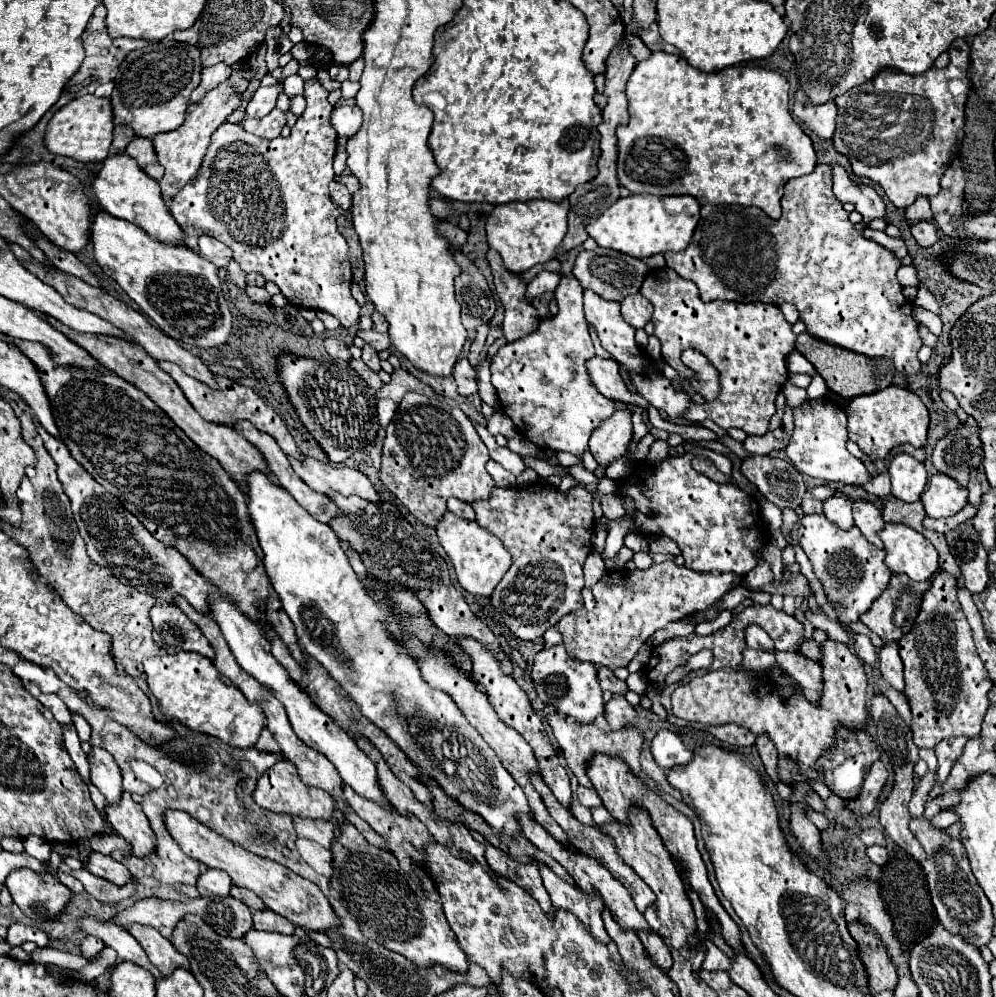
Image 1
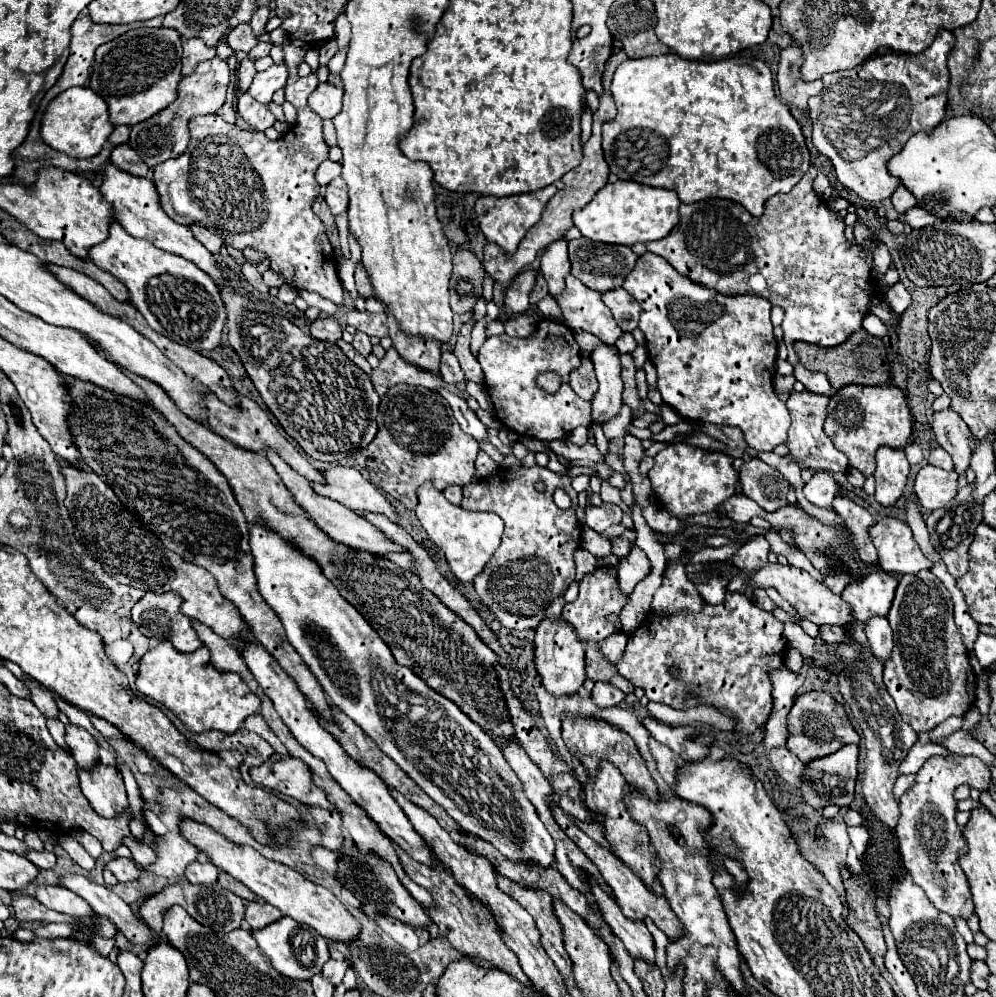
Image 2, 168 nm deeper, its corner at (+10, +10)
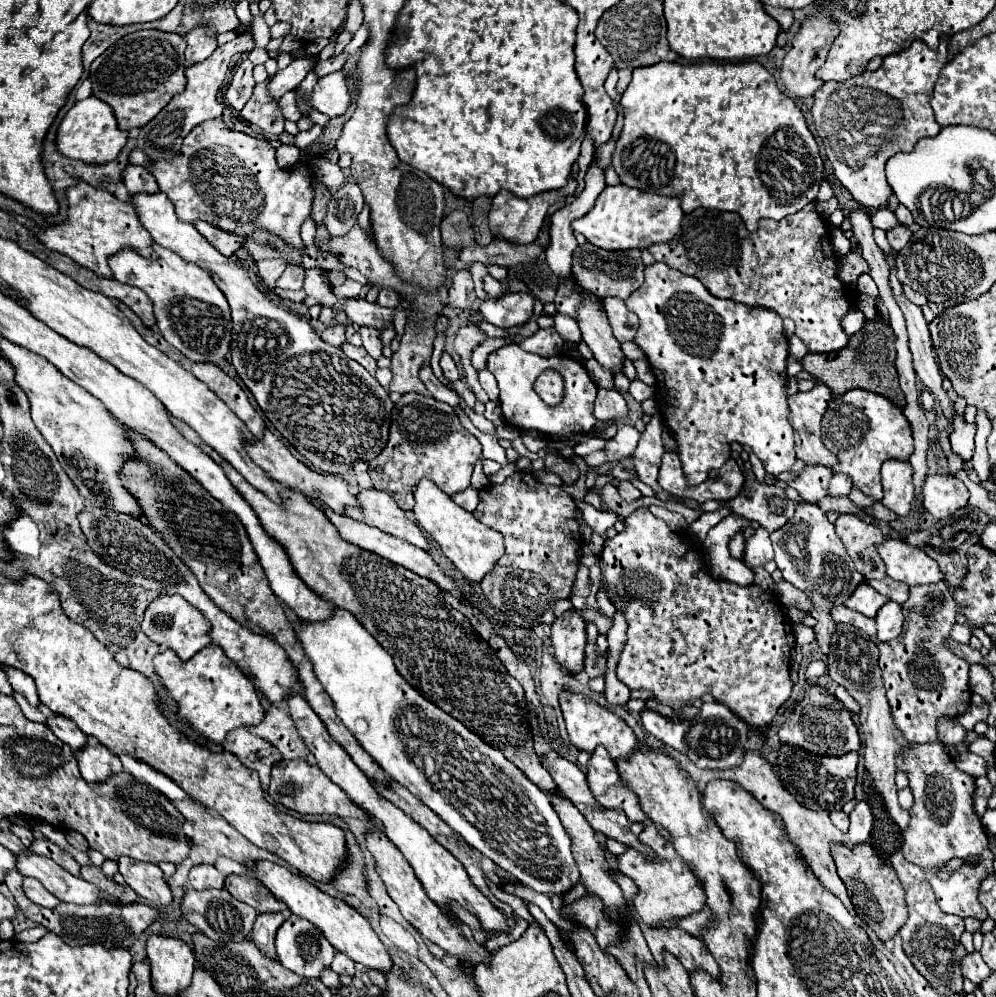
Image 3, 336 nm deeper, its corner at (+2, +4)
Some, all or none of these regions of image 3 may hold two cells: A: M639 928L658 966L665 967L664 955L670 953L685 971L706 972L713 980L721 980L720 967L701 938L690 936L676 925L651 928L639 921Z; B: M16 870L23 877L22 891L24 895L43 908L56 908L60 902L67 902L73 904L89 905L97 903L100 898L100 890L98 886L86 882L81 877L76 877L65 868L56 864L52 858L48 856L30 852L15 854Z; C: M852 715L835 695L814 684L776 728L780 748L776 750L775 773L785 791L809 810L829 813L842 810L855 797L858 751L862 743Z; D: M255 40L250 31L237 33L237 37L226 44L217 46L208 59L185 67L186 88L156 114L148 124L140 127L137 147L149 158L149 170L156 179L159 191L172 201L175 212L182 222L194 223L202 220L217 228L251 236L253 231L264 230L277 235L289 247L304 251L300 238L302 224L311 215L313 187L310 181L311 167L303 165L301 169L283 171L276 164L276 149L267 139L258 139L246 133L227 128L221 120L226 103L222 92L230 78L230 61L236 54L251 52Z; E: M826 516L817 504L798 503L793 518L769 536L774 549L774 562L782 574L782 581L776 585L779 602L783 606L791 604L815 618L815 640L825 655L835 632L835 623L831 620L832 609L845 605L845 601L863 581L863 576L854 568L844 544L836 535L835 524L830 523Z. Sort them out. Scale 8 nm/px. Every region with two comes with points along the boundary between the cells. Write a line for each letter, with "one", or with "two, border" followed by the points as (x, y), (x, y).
A: one
B: two, border (23, 877), (30, 876), (36, 878), (61, 901)
C: two, border (780, 743), (801, 746), (808, 752), (822, 755), (842, 755), (848, 751), (857, 751)
D: two, border (220, 118), (198, 123), (183, 138), (176, 155), (170, 159), (156, 159), (150, 164)
E: two, border (782, 579), (802, 589), (807, 594), (812, 607), (809, 613)

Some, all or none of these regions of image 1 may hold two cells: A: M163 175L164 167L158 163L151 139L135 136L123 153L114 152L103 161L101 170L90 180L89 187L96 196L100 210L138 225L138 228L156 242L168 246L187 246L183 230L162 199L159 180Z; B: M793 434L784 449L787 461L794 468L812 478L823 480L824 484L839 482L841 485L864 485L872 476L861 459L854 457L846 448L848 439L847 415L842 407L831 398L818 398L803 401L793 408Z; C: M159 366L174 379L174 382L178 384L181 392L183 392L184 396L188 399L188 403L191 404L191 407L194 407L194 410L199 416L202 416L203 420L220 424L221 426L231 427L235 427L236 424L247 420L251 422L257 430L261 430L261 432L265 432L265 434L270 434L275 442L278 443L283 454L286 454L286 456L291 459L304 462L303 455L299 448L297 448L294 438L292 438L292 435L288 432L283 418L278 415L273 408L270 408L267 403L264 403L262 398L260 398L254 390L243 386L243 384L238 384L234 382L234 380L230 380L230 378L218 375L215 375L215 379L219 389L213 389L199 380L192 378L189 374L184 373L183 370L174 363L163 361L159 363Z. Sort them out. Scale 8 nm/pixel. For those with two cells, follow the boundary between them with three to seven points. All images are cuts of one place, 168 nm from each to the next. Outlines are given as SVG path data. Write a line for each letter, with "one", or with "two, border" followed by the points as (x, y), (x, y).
A: two, border (123, 153), (125, 152), (148, 175), (158, 181)
B: one
C: one

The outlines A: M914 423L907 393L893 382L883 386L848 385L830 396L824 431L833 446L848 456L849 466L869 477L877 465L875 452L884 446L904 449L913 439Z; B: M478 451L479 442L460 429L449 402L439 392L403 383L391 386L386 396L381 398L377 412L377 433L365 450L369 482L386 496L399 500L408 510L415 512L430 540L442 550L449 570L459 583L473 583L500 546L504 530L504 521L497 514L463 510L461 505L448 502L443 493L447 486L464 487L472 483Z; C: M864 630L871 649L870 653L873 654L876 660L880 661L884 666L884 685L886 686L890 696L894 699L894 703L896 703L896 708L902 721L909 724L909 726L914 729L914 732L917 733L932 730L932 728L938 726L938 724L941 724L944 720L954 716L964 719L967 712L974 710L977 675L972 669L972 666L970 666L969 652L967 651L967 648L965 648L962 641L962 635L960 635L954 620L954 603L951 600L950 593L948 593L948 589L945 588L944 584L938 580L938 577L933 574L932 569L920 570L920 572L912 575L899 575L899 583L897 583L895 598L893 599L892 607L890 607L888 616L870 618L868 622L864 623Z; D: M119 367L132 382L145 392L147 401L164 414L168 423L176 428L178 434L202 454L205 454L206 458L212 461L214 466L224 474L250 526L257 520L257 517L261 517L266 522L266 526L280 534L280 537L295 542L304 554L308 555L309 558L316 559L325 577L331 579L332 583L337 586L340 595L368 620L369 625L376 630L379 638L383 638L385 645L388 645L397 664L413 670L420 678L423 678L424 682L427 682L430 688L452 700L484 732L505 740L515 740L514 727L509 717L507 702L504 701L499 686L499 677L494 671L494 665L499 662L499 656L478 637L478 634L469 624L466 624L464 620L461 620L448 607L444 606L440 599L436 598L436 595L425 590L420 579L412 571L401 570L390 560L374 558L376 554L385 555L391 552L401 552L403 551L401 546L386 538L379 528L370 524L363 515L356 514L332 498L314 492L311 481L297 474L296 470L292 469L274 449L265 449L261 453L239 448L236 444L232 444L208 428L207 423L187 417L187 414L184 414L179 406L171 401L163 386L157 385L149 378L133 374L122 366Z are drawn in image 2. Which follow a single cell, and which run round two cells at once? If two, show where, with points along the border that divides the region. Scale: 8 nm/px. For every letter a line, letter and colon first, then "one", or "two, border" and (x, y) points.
A: one
B: two, border (442, 491), (426, 481), (416, 491), (417, 502), (413, 511)
C: two, border (887, 617), (887, 622), (892, 631), (893, 646), (889, 658), (882, 664)
D: two, border (264, 452), (289, 493), (321, 531), (339, 543), (354, 549), (364, 549), (373, 555)

